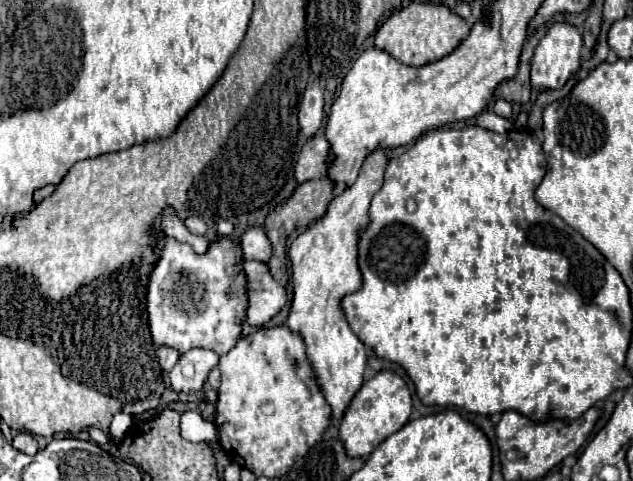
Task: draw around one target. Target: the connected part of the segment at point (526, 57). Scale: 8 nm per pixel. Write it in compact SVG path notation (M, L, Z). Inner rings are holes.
M526 42L522 58L520 58L520 68L518 76L514 80L508 80L498 86L498 94L508 100L508 102L518 102L518 104L528 104L530 100L530 56L532 56L532 44Z

